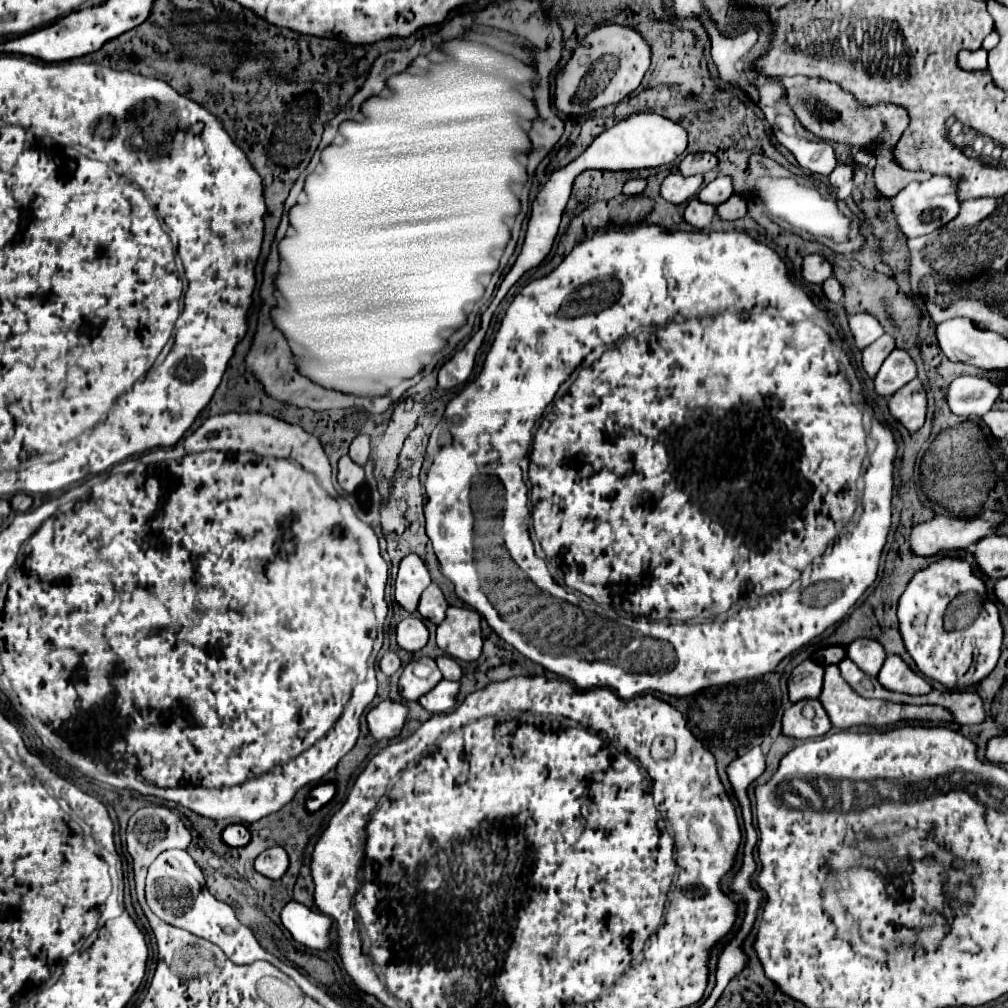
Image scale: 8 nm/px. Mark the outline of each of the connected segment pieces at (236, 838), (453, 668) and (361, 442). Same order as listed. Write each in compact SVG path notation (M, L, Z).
M230 824L222 832L222 838L224 838L224 842L228 846L240 848L240 846L246 846L250 842L250 832L248 832L248 828L244 824Z
M438 656L436 664L440 666L440 672L444 674L446 680L456 680L458 682L462 678L462 668L460 668L460 664L454 658L450 658L450 656Z
M358 434L350 444L350 458L358 464L366 464L368 456L370 456L370 436Z

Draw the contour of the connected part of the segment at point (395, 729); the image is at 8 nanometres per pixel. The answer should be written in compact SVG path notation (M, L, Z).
M392 700L380 702L366 714L368 728L378 742L386 742L400 736L406 718L408 718L408 706Z

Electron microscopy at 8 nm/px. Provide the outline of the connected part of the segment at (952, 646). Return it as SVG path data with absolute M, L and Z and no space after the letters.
M942 556L914 575L898 602L900 634L906 650L924 676L938 680L948 688L966 688L978 684L996 668L1000 658L1004 630L994 602L986 600L976 622L964 630L948 632L942 626L942 616L948 602L962 592L980 594L980 584L984 584L984 580L976 574L968 560L958 556Z

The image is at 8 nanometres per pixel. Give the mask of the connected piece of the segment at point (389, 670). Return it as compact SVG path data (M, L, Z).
M388 652L384 654L384 658L380 660L380 670L386 674L386 676L392 676L398 668L400 668L400 658L394 654L394 652Z

